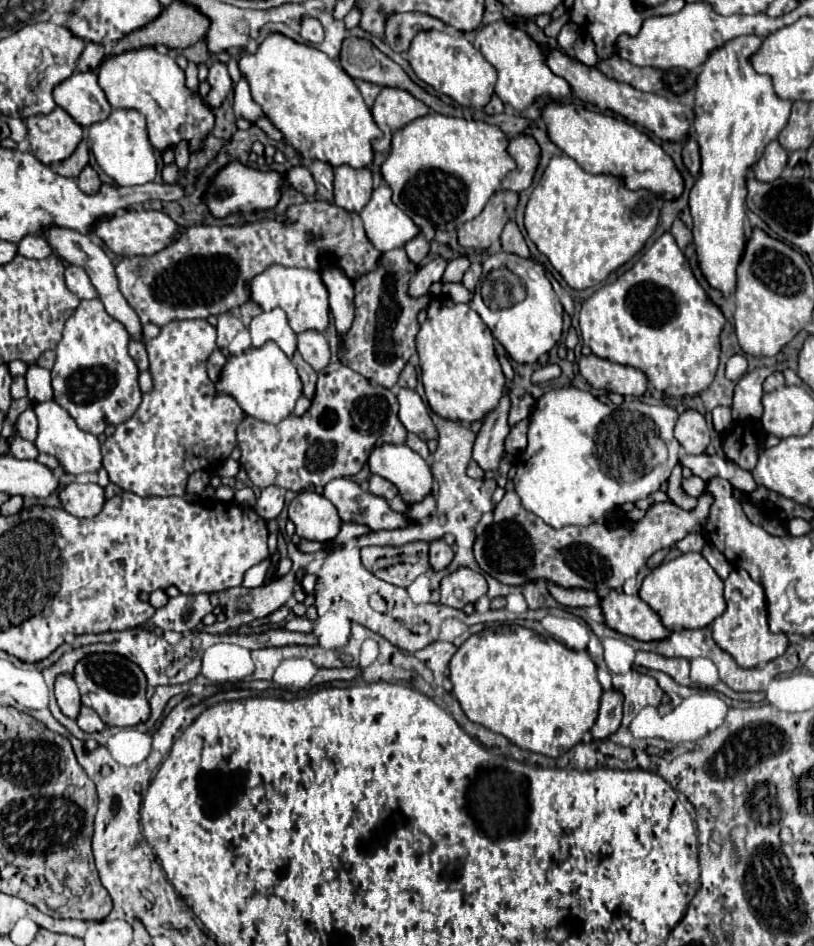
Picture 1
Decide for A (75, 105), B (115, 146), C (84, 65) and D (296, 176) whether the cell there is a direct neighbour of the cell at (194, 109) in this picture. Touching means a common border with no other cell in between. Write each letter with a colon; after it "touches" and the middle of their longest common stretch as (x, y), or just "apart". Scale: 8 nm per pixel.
A: touches (103, 91)
B: touches (145, 122)
C: touches (100, 63)
D: apart

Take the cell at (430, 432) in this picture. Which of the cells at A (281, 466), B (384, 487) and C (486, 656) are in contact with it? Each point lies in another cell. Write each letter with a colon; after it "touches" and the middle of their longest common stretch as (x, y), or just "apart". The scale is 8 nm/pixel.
A: touches (398, 410)
B: apart
C: apart

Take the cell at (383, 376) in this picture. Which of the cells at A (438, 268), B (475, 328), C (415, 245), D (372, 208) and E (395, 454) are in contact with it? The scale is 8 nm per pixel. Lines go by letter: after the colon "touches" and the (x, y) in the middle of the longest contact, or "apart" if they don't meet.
A: touches (408, 287)
B: touches (415, 340)
C: touches (407, 257)
D: touches (392, 249)
E: apart

